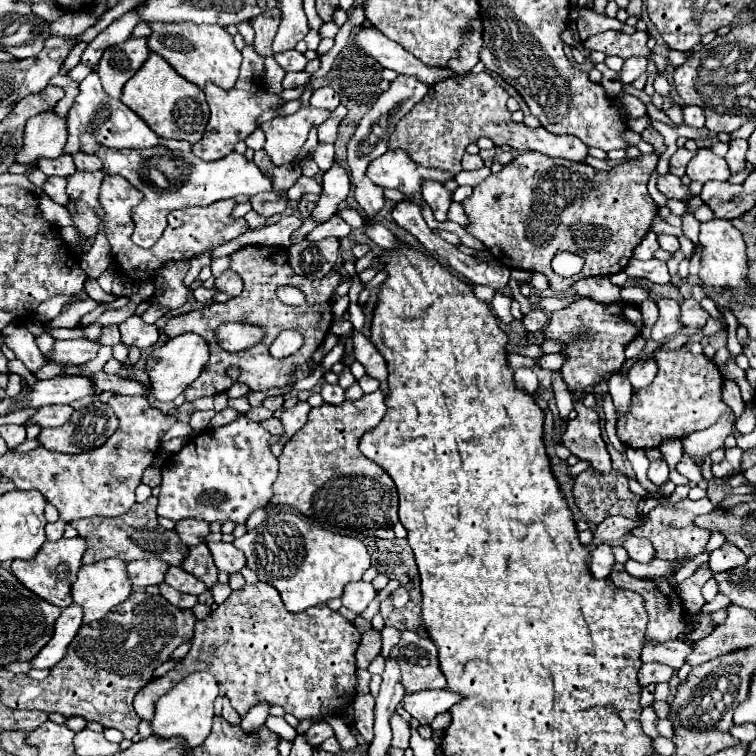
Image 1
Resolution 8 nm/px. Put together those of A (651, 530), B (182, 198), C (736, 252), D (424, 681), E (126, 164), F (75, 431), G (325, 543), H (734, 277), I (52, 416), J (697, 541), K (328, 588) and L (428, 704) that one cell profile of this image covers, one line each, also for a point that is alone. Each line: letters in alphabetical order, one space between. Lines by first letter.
A J
B E
C H
D
F
G K
I
L

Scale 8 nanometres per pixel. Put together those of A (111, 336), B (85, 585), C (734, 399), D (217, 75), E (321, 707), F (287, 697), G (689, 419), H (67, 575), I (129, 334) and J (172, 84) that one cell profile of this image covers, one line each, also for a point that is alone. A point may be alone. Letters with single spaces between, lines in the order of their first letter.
A
B
C
D
E F
G
H
I
J

